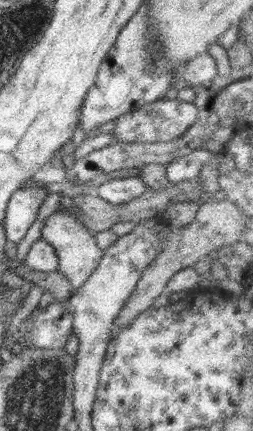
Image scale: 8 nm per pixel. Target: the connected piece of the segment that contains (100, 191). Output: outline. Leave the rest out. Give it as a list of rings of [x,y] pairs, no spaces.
[[[137,176],[115,178],[92,189],[94,194],[114,205],[127,204],[148,189],[142,179]]]

